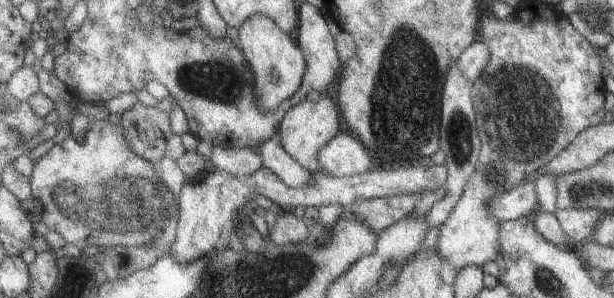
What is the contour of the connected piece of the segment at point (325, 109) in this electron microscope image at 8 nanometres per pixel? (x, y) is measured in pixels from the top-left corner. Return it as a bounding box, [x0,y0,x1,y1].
[278,94,342,172]

